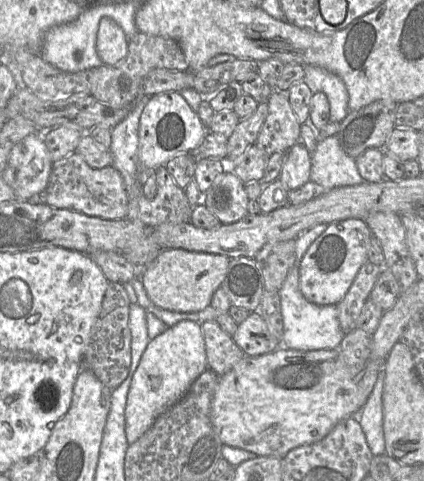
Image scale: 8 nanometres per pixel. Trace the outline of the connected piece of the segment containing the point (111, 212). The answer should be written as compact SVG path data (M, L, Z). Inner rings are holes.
M76 151L53 162L49 181L41 201L56 209L67 209L105 220L125 219L128 195L124 180L112 165L94 169Z

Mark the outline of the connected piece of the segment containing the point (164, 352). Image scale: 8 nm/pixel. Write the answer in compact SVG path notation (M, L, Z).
M182 320L151 339L134 372L125 407L128 444L137 441L156 418L180 400L208 368L205 341L199 322Z

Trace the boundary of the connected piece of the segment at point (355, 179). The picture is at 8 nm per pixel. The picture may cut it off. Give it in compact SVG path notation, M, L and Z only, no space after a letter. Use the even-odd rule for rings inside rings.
M336 135L319 140L311 153L310 181L321 185L325 191L365 182L355 159L345 154Z

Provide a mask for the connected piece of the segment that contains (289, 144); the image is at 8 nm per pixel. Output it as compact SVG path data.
M274 89L267 104L268 115L255 144L269 155L288 152L300 140L301 124L285 92Z

